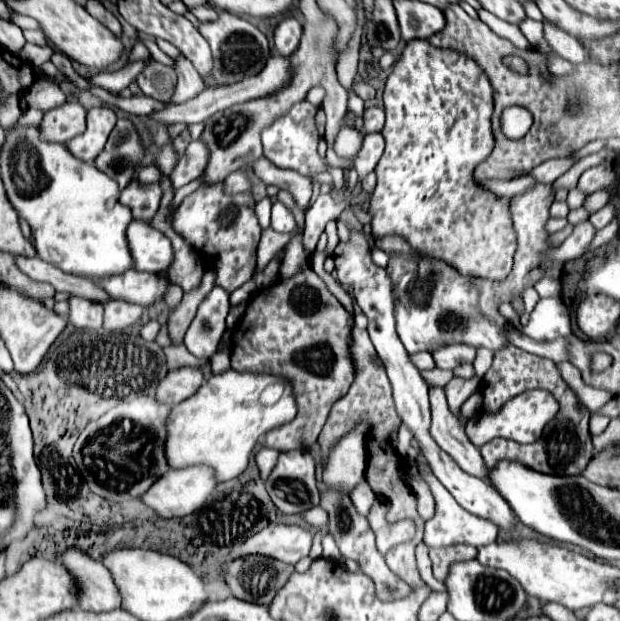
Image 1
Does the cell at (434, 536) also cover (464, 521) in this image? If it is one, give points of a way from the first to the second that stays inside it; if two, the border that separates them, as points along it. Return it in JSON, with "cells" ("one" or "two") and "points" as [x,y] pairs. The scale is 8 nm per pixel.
{"cells":"one","points":[[443,535]]}

